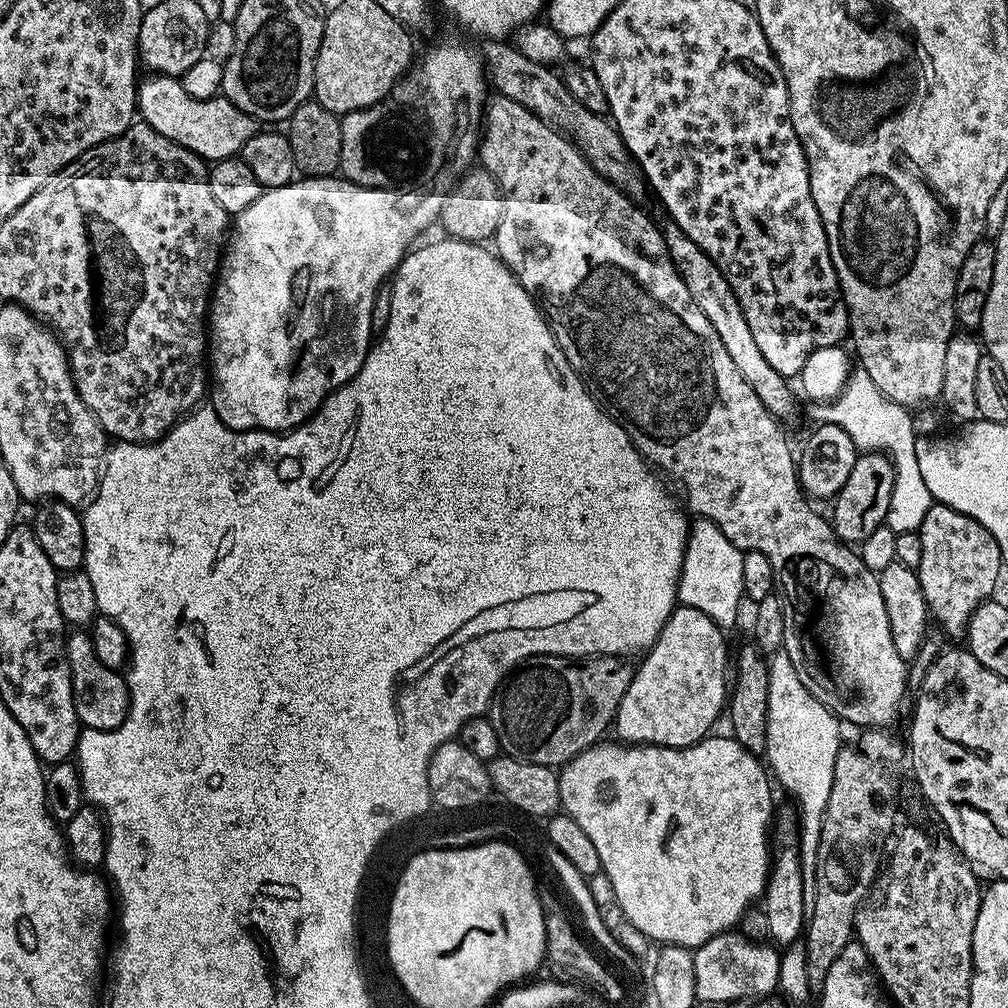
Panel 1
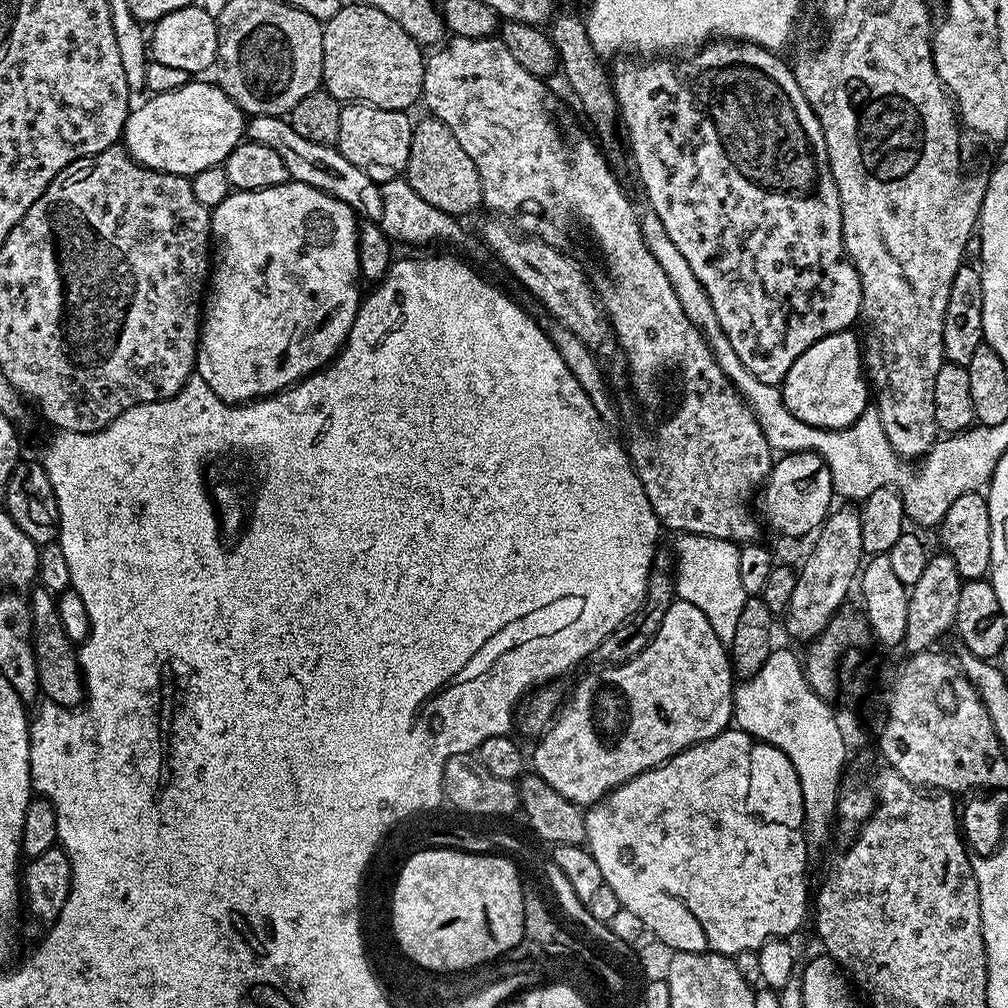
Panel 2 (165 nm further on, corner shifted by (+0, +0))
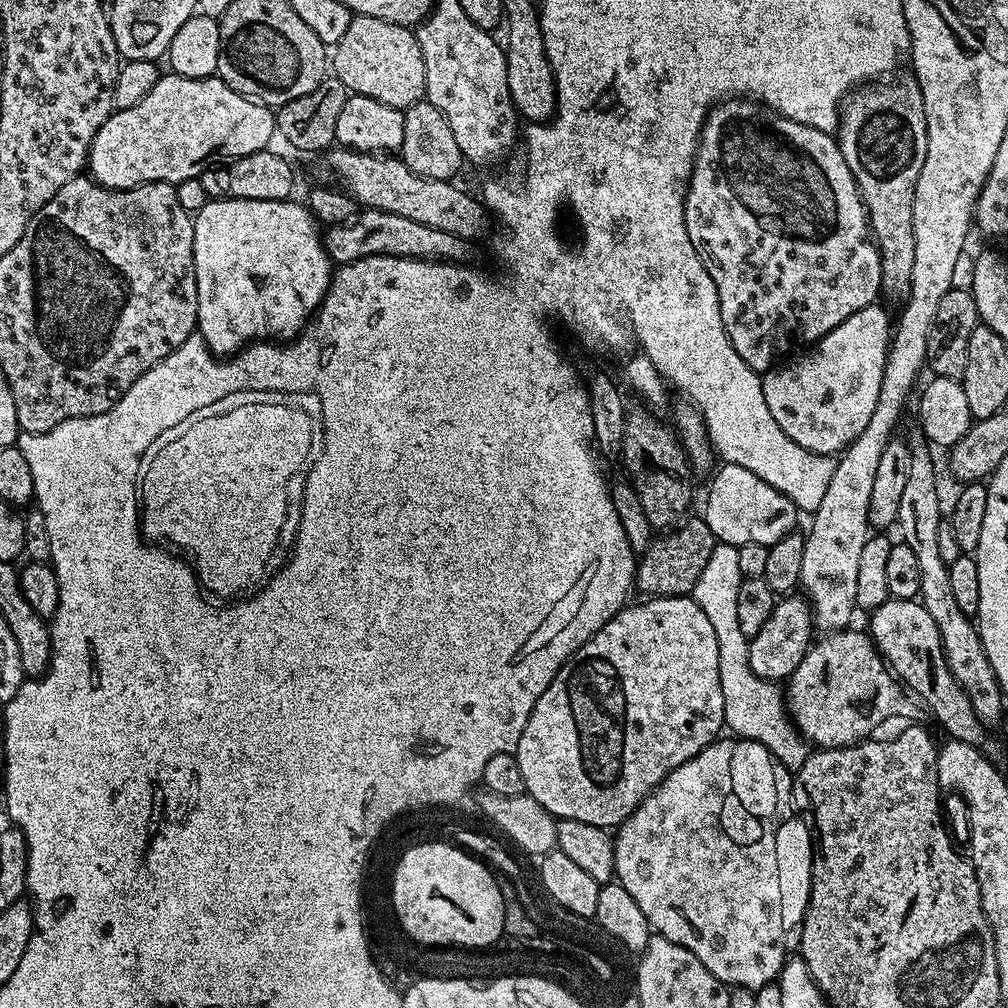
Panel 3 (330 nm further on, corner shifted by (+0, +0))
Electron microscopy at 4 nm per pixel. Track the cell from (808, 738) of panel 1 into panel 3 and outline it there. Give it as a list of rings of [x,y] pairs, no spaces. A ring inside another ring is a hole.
[[[717,543],[714,554],[710,554],[710,562],[706,562],[706,570],[702,570],[702,578],[698,578],[690,594],[702,614],[710,618],[710,626],[714,626],[714,634],[718,638],[718,678],[722,682],[724,728],[732,731],[729,733],[733,737],[753,740],[755,744],[766,746],[781,769],[795,770],[806,762],[810,745],[788,715],[786,696],[781,685],[758,678],[758,674],[750,670],[749,637],[738,630],[738,586],[741,579],[737,545]]]

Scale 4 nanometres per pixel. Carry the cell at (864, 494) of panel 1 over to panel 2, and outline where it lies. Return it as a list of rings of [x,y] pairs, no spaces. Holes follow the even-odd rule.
[[[856,506],[844,507],[848,508],[837,507],[828,513],[811,541],[812,549],[809,550],[804,565],[799,565],[796,573],[794,594],[790,594],[790,602],[783,617],[789,634],[796,640],[811,642],[820,635],[832,617],[845,607],[844,599],[851,588],[853,591],[854,581],[861,571],[865,555],[862,550],[860,510]]]

